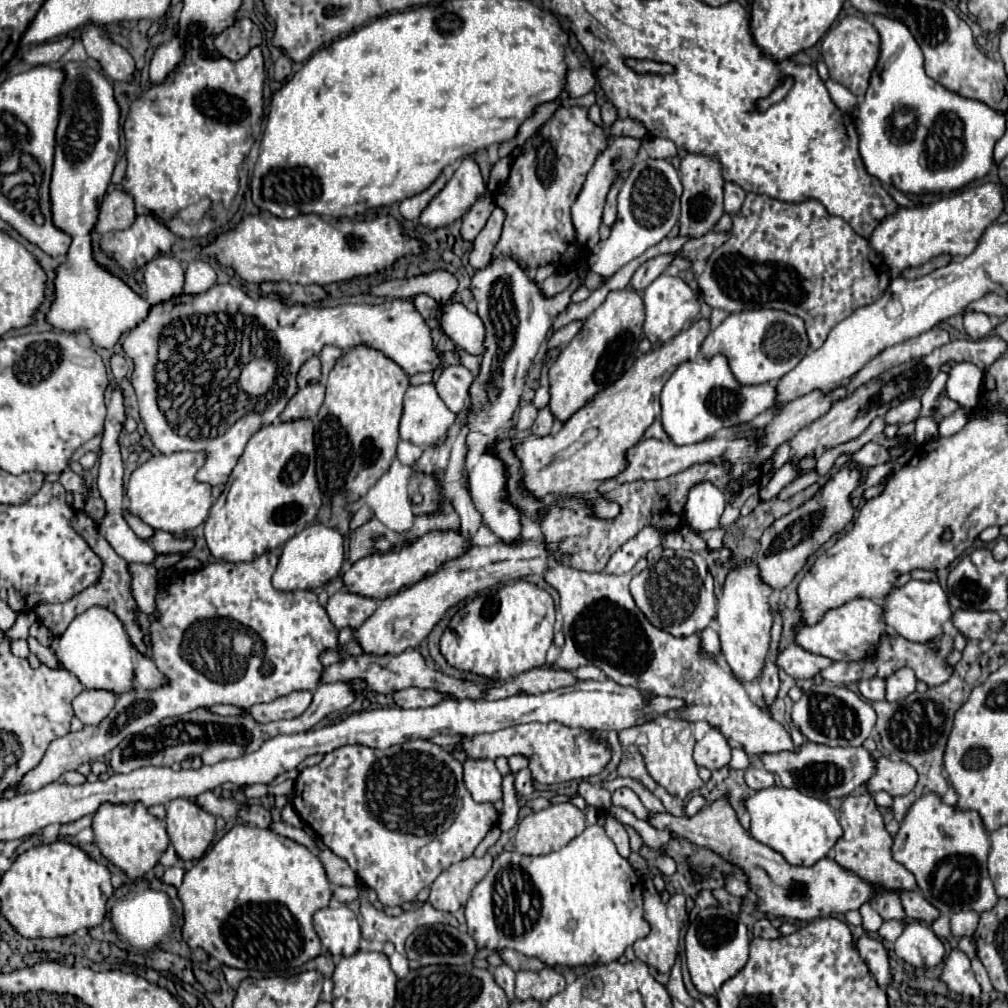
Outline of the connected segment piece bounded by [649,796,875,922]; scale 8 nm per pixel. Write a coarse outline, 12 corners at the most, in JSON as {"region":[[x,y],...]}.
{"region":[[729,796],[649,824],[747,876],[763,914],[809,922],[875,892],[823,858],[791,866],[739,824]]}

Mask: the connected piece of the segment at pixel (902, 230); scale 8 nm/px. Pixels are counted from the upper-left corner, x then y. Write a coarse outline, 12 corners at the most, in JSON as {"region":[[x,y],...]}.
{"region":[[993,182],[897,206],[869,246],[891,278],[969,256],[1003,208]]}

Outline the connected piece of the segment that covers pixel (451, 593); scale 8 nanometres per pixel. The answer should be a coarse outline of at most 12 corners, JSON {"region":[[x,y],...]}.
{"region":[[531,540],[473,546],[355,628],[365,654],[419,646],[445,612],[543,574]]}

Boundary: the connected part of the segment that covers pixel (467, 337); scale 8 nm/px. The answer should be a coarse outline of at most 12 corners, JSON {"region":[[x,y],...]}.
{"region":[[459,302],[441,308],[443,332],[469,354],[483,352],[483,322]]}

